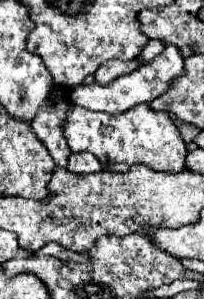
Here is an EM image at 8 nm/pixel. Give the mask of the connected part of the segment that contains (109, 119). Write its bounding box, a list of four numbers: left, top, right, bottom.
[63,103,187,173]

